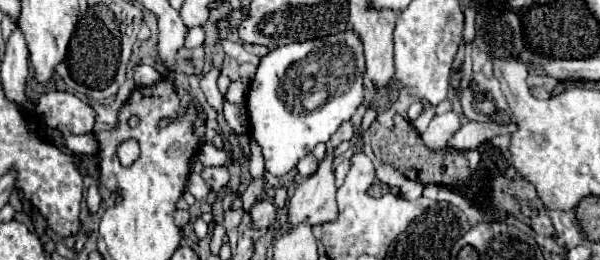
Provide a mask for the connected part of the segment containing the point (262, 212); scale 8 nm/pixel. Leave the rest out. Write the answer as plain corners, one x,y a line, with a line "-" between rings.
259,200
251,210
251,224
255,230
267,230
275,224
275,206
271,200

